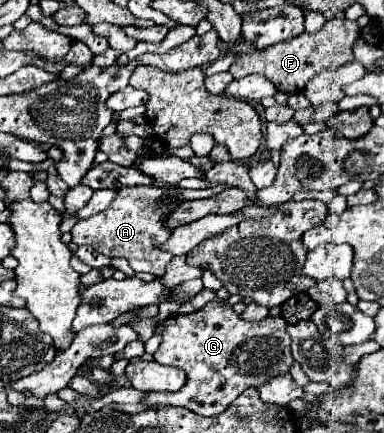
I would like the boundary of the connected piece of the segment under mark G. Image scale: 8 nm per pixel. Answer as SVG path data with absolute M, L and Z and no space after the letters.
M222 299L210 301L200 311L168 317L154 361L184 369L186 385L176 392L150 391L142 405L174 405L198 415L220 415L244 389L290 371L292 353L286 325L282 317L266 317L260 323L242 321Z

